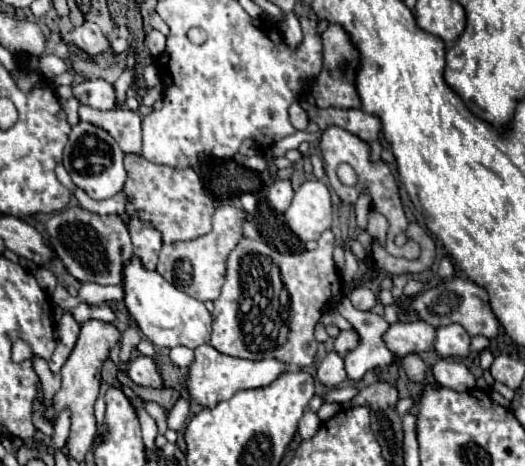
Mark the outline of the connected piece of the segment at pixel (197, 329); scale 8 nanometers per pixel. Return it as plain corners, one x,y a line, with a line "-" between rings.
136,255
124,263
122,287
124,287
124,305
128,313
138,323
144,337
154,345
168,349
176,345
186,345
196,349
210,341
212,315
208,313
204,303
178,291
158,271
148,271

